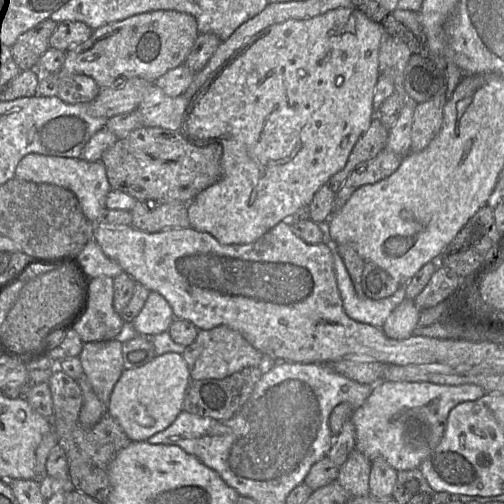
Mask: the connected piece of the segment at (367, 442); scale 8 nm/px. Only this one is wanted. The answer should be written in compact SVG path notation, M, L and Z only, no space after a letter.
M380 381L374 385L366 401L350 415L355 428L355 448L369 461L382 457L397 471L419 468L440 443L450 411L460 403L475 401L485 395L485 390L475 384L440 385L431 382Z

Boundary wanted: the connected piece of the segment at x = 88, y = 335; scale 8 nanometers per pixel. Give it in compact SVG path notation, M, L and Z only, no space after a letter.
M91 278L89 303L82 317L73 325L83 343L116 339L124 321L113 306L113 278Z

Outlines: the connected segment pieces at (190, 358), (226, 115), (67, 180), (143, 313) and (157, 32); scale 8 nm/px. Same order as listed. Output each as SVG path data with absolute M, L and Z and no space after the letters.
M227 326L198 331L195 341L185 348L182 357L186 362L190 380L223 379L249 367L266 369L272 363L241 334Z
M335 9L310 19L289 19L271 25L249 39L212 74L198 92L189 97L190 101L179 131L196 145L207 146L213 143L222 145L222 177L187 204L189 227L210 234L224 245L249 244L258 240L278 223L290 219L301 207L309 206L316 191L345 167L353 147L375 118L373 98L380 75L379 46L381 39L382 26L376 27L346 9Z
M28 154L17 165L15 177L36 183L54 184L70 190L76 196L85 218L92 222L106 209L106 196L111 190L104 165L100 161L88 162L81 158Z
M151 291L132 324L140 335L154 336L166 332L174 319L168 302L159 293Z
M151 10L122 20L109 22L95 30L88 40L66 50L65 61L60 69L64 74L84 74L95 80L100 88L122 84L129 78L138 77L154 83L167 71L183 64L199 35L195 17L175 10Z

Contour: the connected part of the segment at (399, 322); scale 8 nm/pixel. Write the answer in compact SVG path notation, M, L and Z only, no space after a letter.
M404 299L388 316L381 328L384 334L395 340L402 340L413 335L420 312L412 299Z

